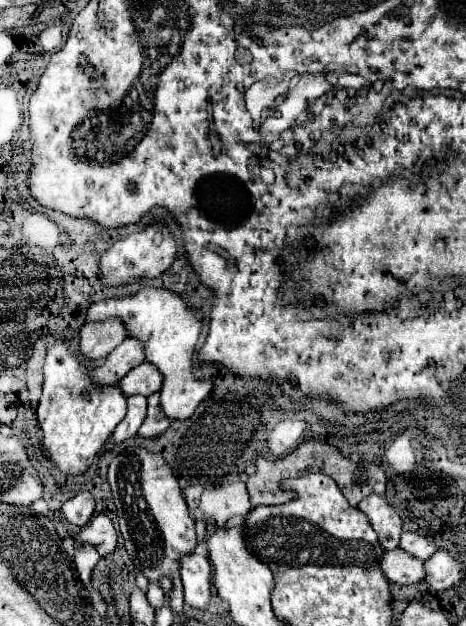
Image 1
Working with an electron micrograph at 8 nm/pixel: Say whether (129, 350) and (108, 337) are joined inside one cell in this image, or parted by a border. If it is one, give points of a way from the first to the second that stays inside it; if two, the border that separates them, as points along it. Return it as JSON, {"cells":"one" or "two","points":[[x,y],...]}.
{"cells":"two","points":[[91,365],[102,364],[105,358],[128,337]]}

